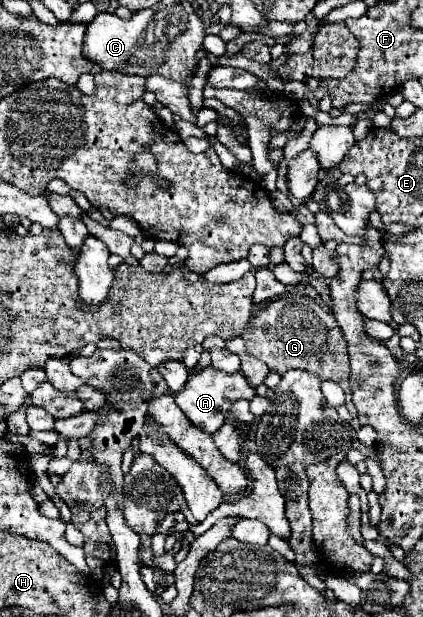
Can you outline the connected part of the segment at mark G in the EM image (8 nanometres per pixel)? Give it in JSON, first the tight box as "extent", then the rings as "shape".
{"extent":[241,296,357,418],"shape":[[[281,296],[259,306],[241,334],[245,340],[245,352],[263,360],[269,370],[285,374],[289,368],[301,368],[313,372],[319,380],[333,380],[345,390],[345,406],[353,418],[357,410],[351,402],[349,386],[349,356],[347,340],[337,326],[333,314],[309,296]]]}

